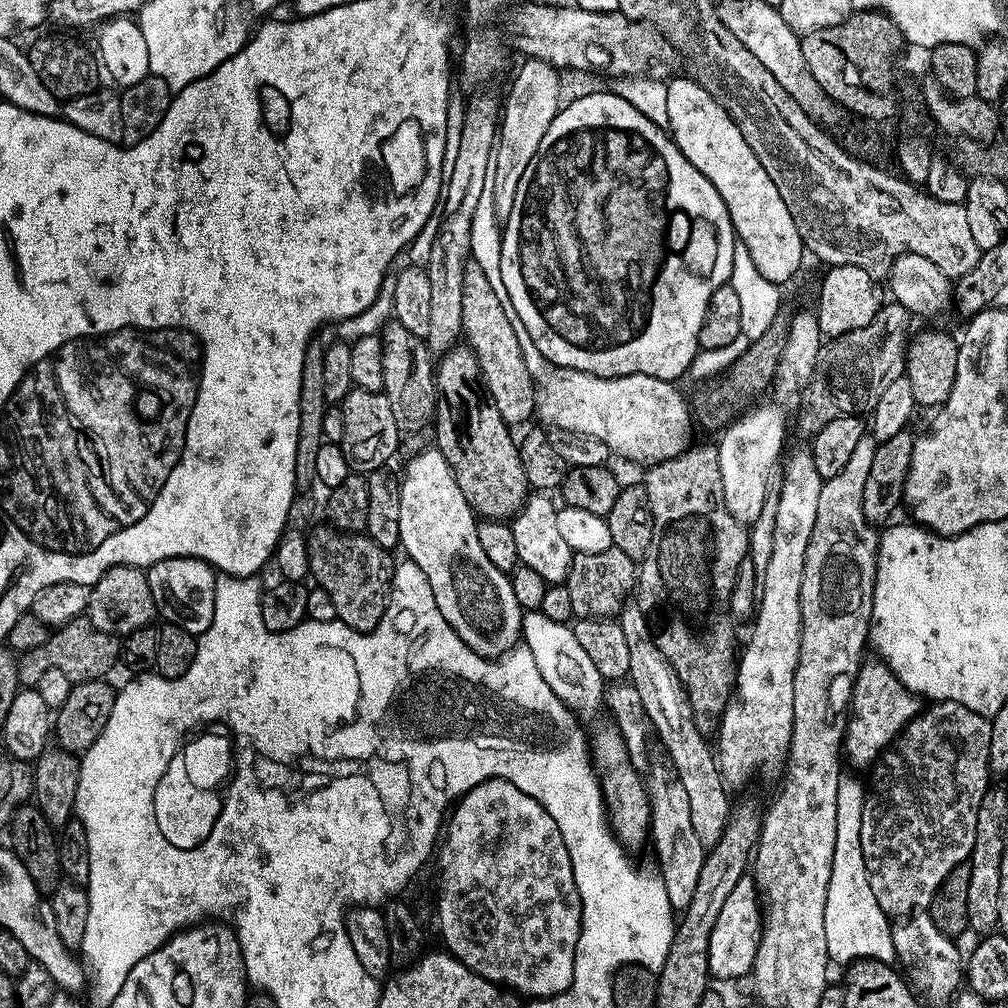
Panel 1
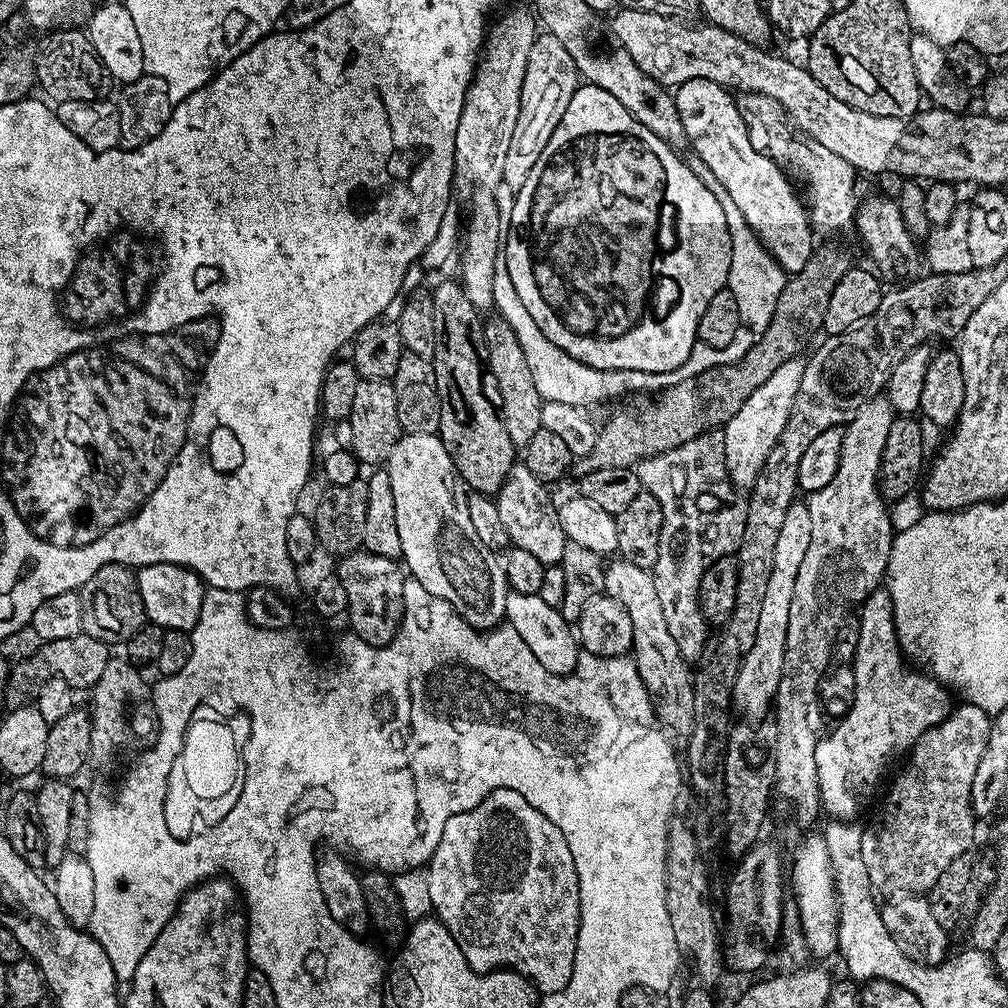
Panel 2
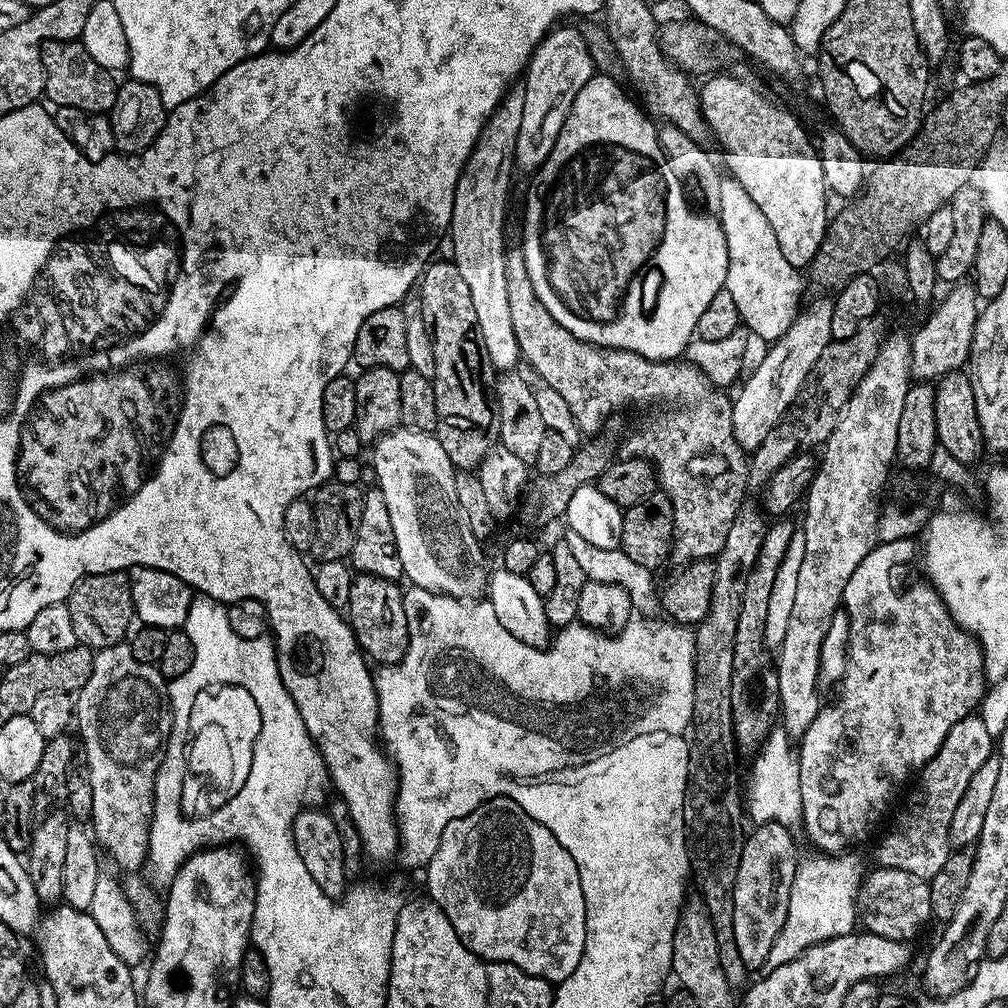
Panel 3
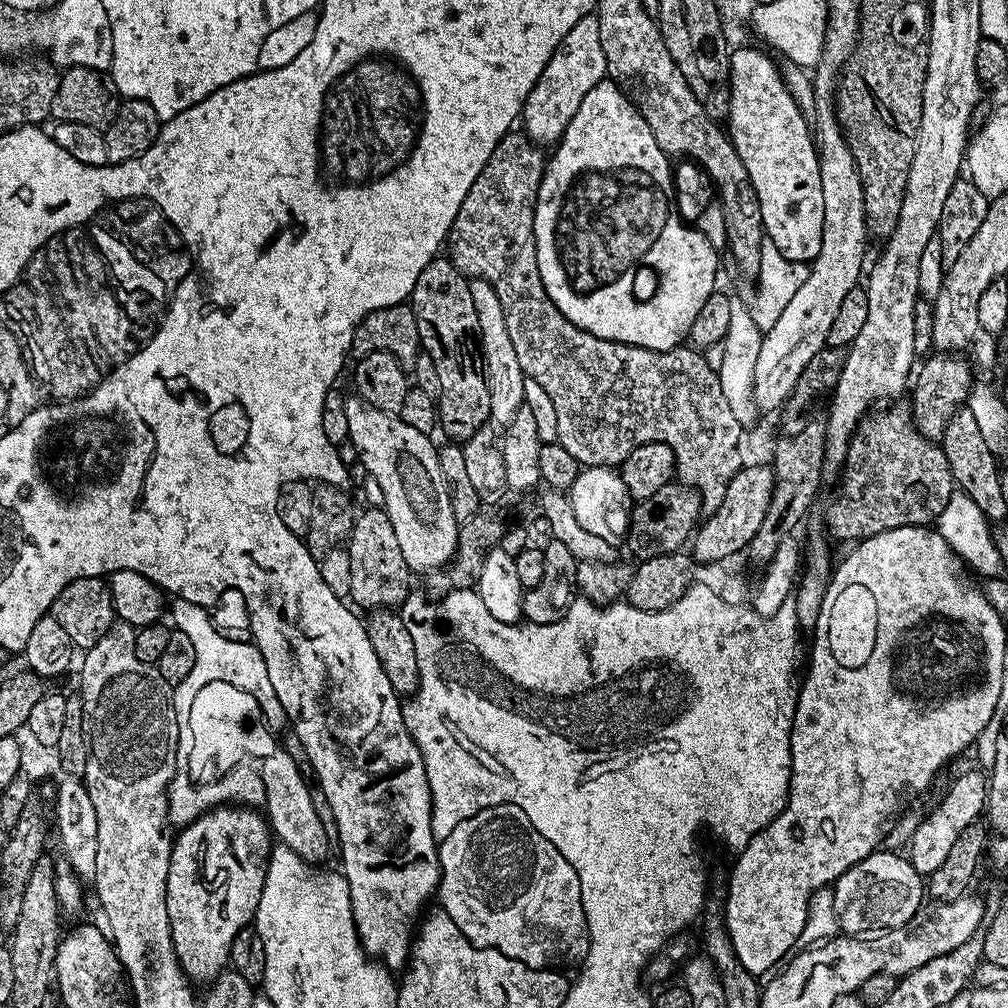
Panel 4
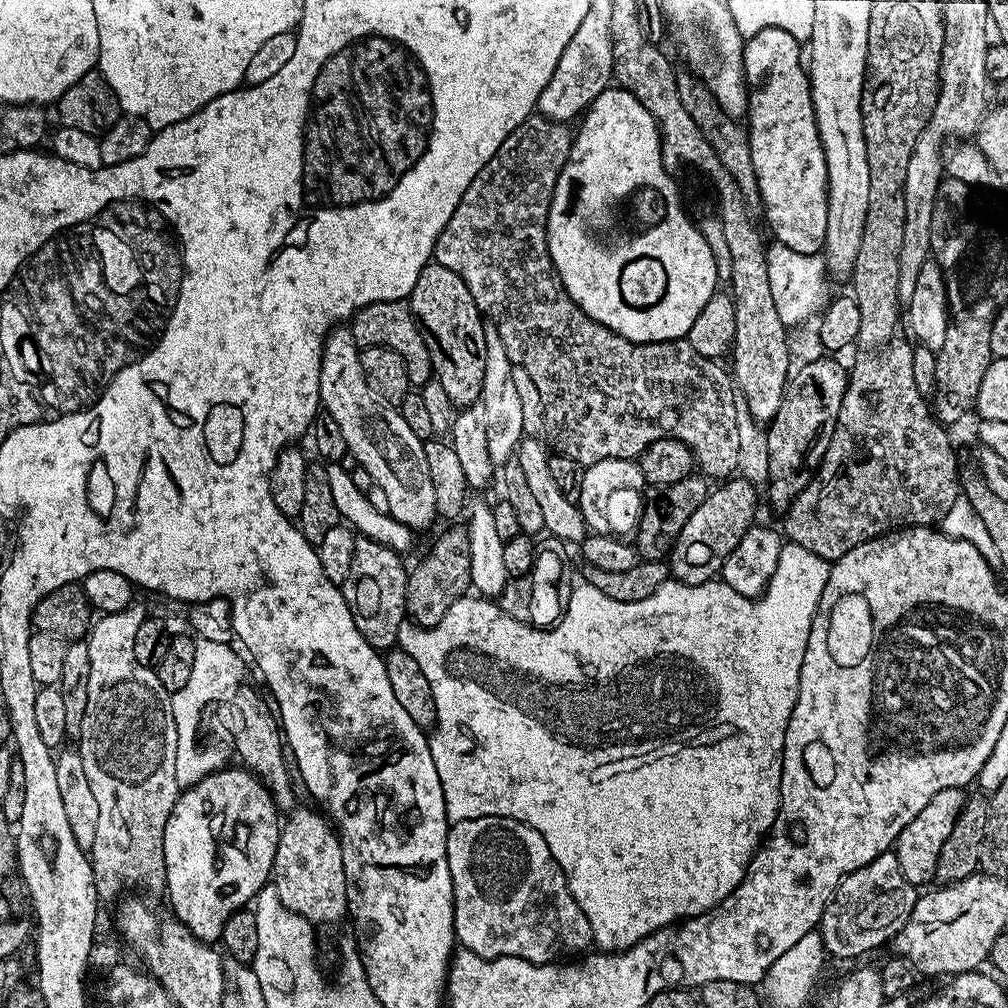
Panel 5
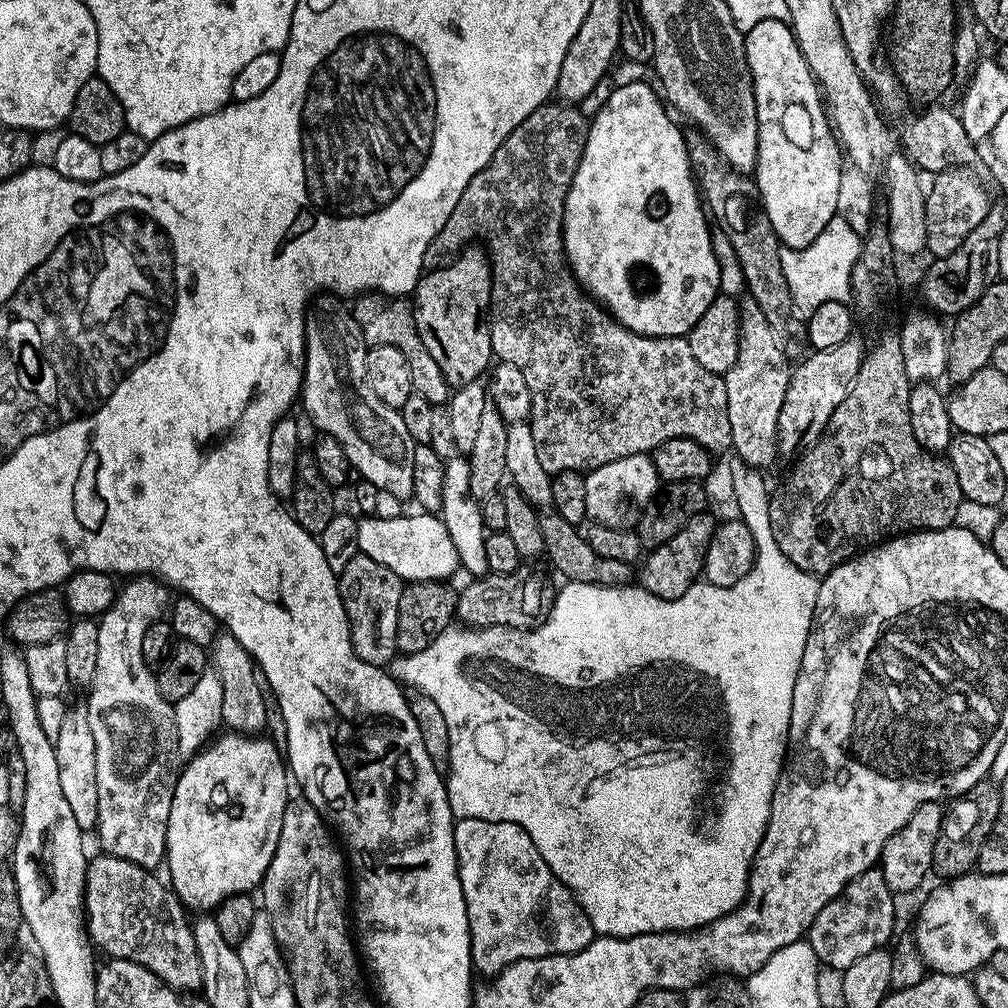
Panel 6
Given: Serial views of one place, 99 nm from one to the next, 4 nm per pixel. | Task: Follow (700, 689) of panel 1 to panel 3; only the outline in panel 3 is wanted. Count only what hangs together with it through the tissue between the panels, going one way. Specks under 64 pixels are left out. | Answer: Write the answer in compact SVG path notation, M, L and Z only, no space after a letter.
M519 247L507 249L506 258L506 278L508 279L508 290L510 292L510 316L514 325L515 338L518 340L519 350L523 361L530 364L531 368L542 378L541 383L547 387L558 391L565 399L567 408L571 412L571 416L576 422L577 428L581 433L592 436L599 430L600 425L609 416L611 410L624 408L626 406L640 406L642 404L656 404L660 409L654 415L650 422L639 428L638 431L632 433L622 444L621 455L627 459L644 459L648 461L657 471L657 483L670 498L672 509L674 510L674 534L672 535L672 555L673 561L677 560L677 565L687 566L693 560L707 560L719 556L722 546L726 542L726 534L730 534L730 526L734 522L737 512L740 511L745 503L744 491L750 488L748 478L749 461L746 459L745 449L736 445L734 438L734 426L732 425L732 400L727 396L728 392L716 387L707 379L702 370L689 363L687 359L677 358L675 360L652 360L642 355L634 354L632 351L622 351L620 349L609 349L598 347L595 344L582 342L576 339L565 327L558 326L554 318L550 318L550 312L542 306L542 302L538 302L538 298L534 294L534 286L530 286L530 274L526 274L526 262L524 261L523 251Z

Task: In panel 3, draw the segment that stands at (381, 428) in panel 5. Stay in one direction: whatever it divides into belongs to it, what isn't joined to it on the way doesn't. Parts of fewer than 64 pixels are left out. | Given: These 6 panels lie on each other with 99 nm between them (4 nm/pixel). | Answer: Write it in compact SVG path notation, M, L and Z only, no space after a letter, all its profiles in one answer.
M403 426L394 432L387 432L371 445L371 467L376 469L376 479L382 498L386 498L386 510L390 510L390 523L394 525L394 542L398 542L398 558L402 558L402 570L409 585L425 588L431 592L441 592L444 596L453 596L459 600L475 600L485 595L490 579L490 568L484 565L482 541L470 530L470 522L466 522L466 514L462 514L462 506L458 502L458 486L456 485L457 468L450 462L446 450L442 450L442 442L438 442L430 432L416 432L413 428Z

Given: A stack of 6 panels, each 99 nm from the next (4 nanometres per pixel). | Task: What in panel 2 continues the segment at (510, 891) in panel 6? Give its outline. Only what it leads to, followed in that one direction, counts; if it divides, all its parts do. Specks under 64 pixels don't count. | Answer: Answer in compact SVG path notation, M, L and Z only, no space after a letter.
M499 788L478 802L474 810L454 814L426 867L435 919L450 930L473 970L520 972L544 994L561 992L570 982L580 929L580 887L574 854L570 854L560 831L518 790Z

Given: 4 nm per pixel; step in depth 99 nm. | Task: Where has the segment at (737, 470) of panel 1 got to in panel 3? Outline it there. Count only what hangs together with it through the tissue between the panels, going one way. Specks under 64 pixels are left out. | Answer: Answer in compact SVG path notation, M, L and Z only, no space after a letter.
M831 299L816 300L804 313L800 312L793 319L788 332L778 337L769 347L766 358L762 358L760 365L747 373L748 381L741 386L740 393L732 400L734 438L740 448L755 450L764 441L766 434L774 430L784 411L800 393L800 387L810 374L814 362L818 362L818 354L822 354L822 350L826 350L826 346L833 341L832 306Z

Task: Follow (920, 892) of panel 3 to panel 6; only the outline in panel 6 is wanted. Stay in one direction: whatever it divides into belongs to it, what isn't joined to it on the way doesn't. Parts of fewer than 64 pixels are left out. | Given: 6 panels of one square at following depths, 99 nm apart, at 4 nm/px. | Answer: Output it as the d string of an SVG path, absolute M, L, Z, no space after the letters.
M879 867L867 868L858 878L849 882L836 899L816 915L806 933L807 943L814 950L816 959L825 969L849 968L870 950L885 947L893 939L892 927L896 924L897 897L886 886L886 878Z

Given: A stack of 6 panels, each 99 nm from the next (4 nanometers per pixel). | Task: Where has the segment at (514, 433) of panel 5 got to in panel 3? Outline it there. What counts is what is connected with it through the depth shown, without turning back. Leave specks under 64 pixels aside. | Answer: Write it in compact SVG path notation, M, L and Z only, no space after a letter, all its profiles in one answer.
M513 86L505 92L500 105L492 111L492 117L484 124L478 142L470 158L464 163L464 169L456 183L450 225L450 259L458 266L458 274L462 274L467 288L470 289L484 353L488 356L489 364L500 374L513 371L517 367L516 363L520 364L522 360L510 316L504 219L508 216L508 191L512 188L518 130L522 130L523 105L523 87Z

